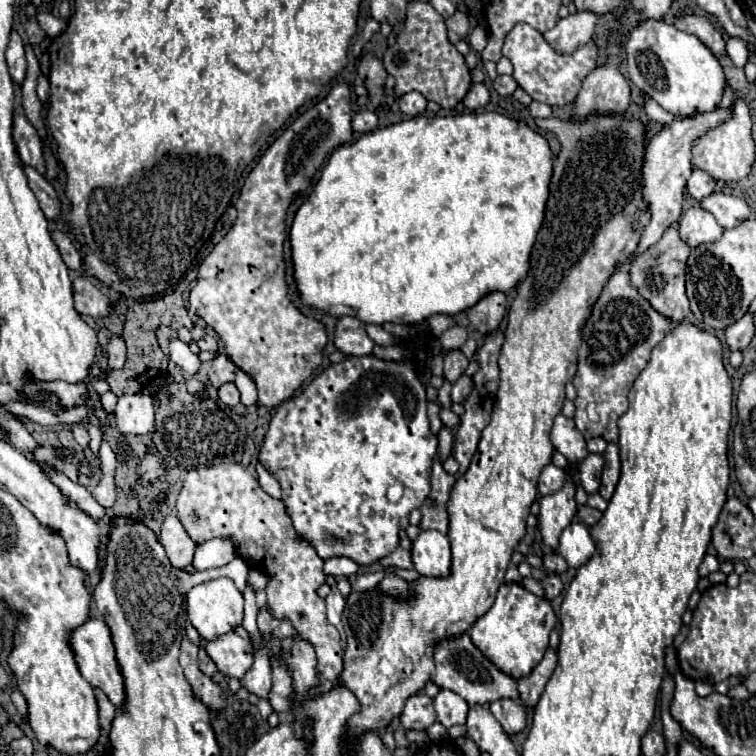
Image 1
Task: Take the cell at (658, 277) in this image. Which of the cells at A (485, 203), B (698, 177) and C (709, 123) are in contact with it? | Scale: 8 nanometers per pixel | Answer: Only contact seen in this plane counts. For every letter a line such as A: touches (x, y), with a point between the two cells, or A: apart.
A: apart
B: apart
C: touches (658, 240)

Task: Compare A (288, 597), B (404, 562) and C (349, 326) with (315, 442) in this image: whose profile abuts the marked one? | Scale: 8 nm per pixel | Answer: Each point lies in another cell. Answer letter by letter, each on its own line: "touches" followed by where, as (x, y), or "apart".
A: touches (295, 531)
B: touches (394, 550)
C: touches (359, 356)

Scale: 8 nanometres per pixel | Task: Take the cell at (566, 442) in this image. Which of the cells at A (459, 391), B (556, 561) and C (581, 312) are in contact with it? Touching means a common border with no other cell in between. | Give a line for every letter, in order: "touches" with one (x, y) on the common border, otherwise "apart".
A: apart
B: apart
C: touches (551, 429)

